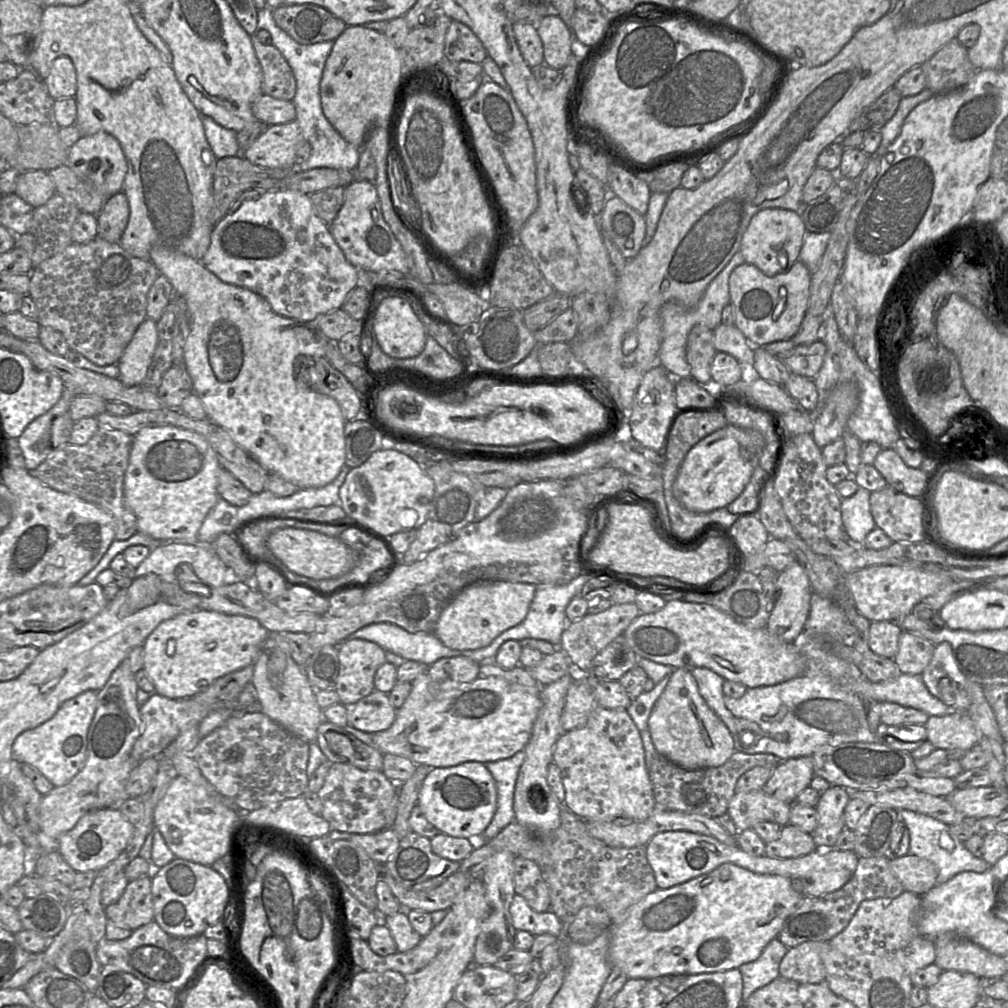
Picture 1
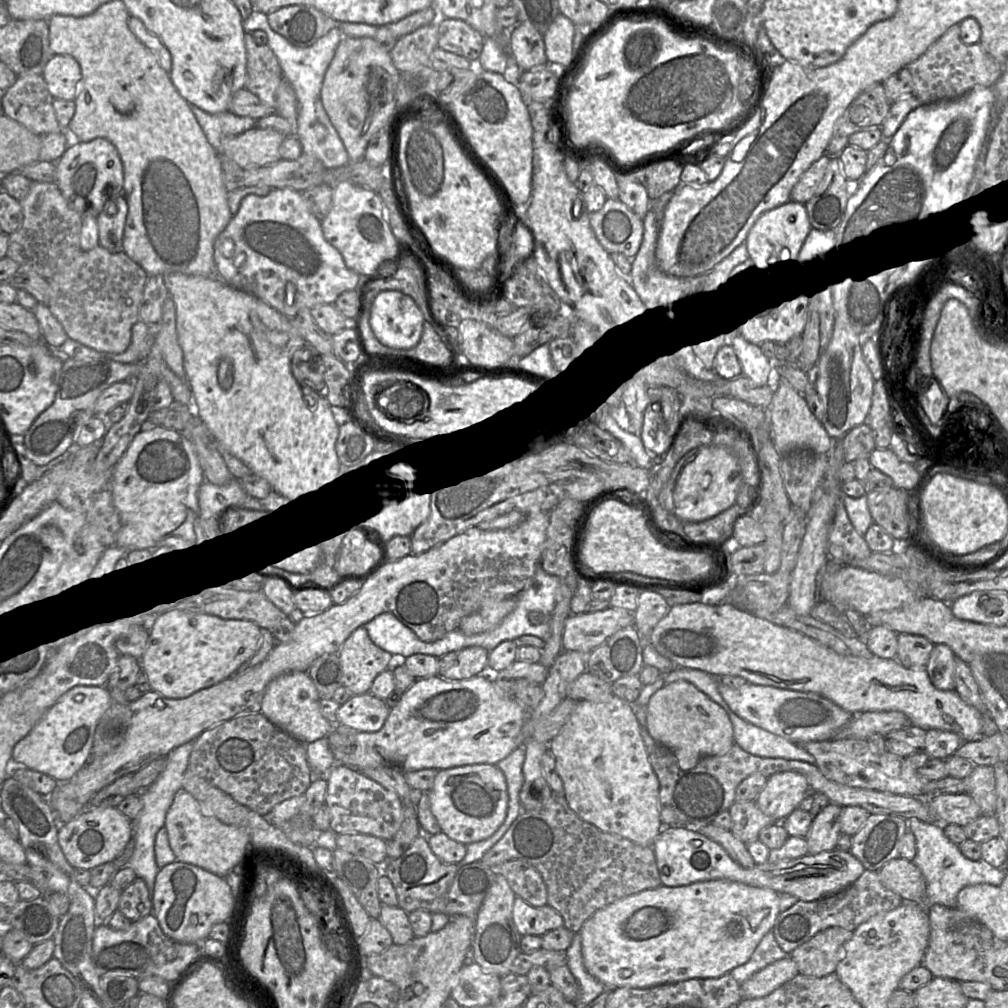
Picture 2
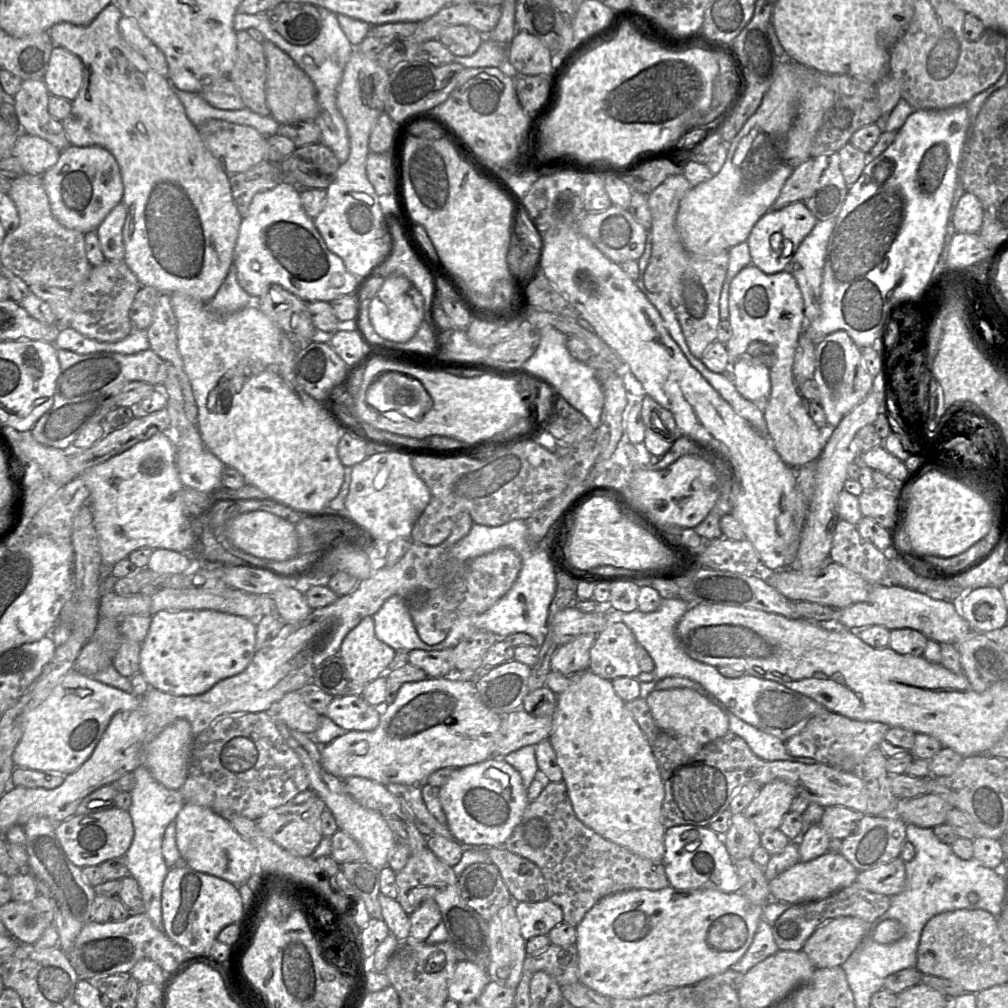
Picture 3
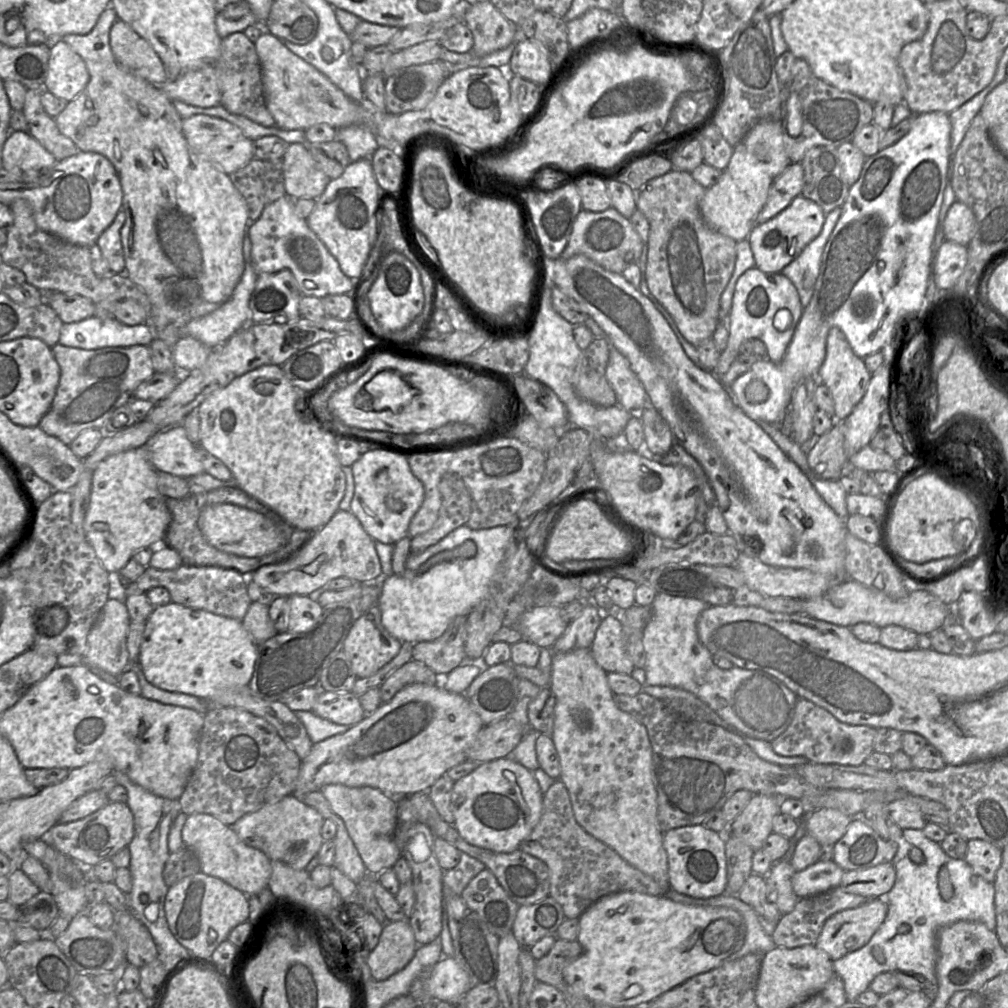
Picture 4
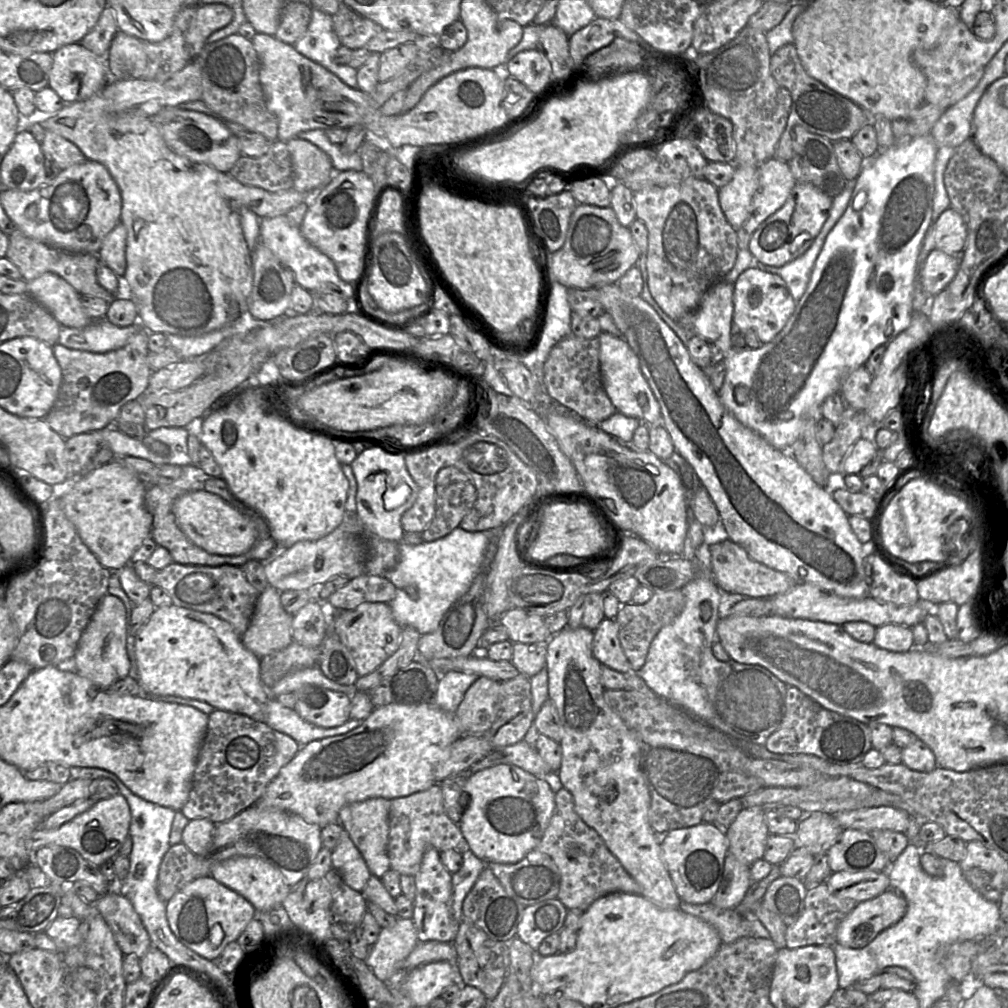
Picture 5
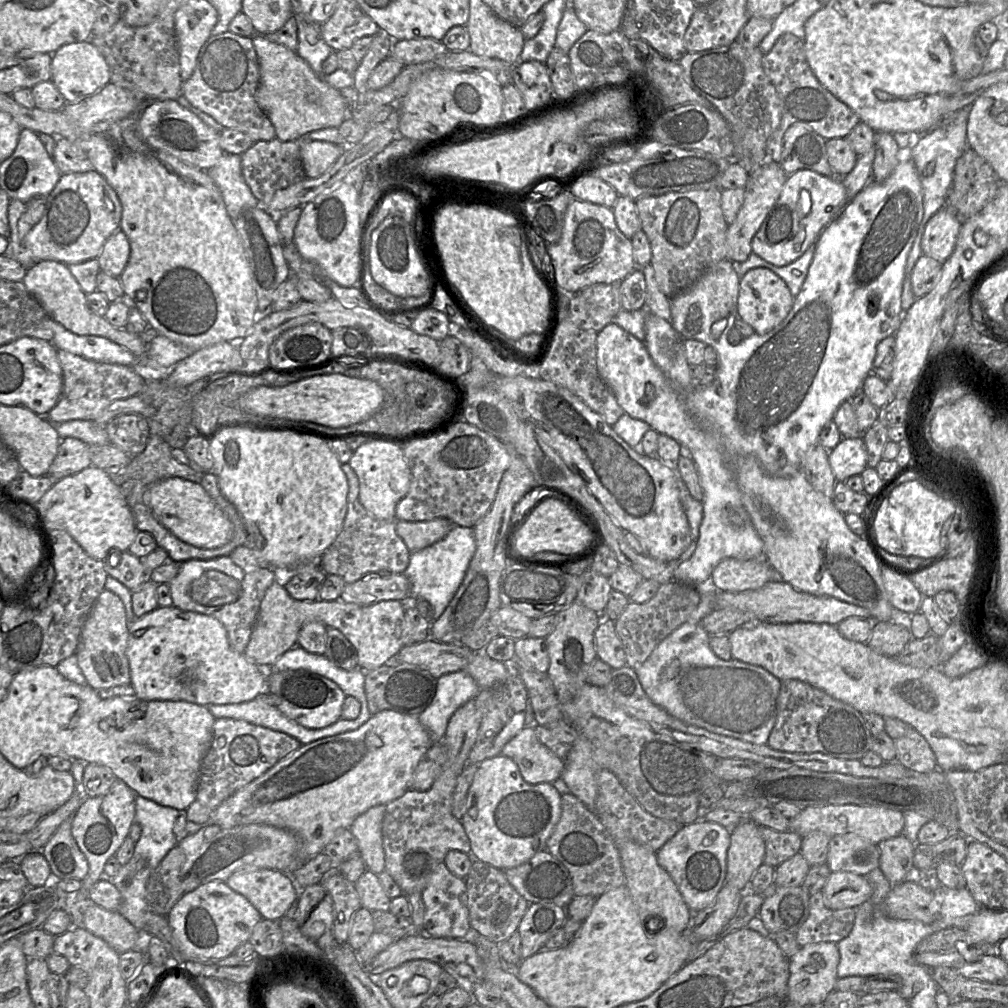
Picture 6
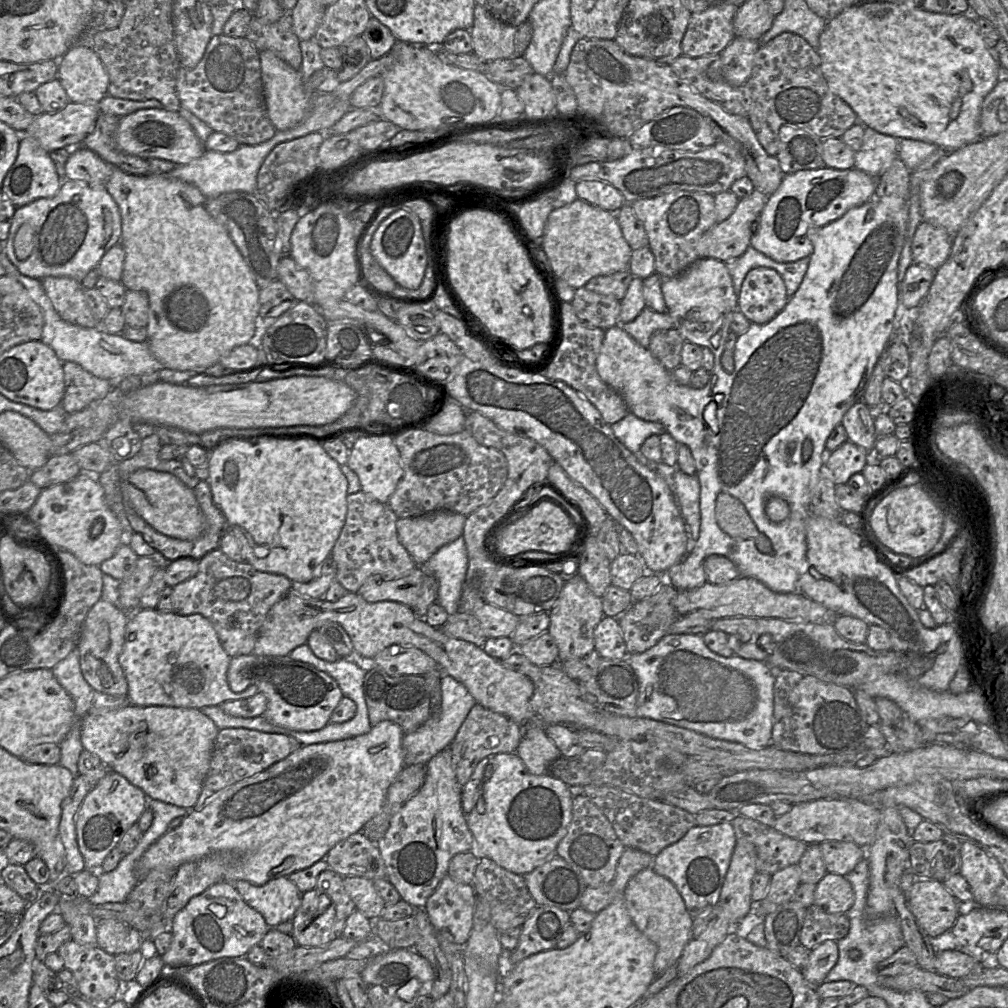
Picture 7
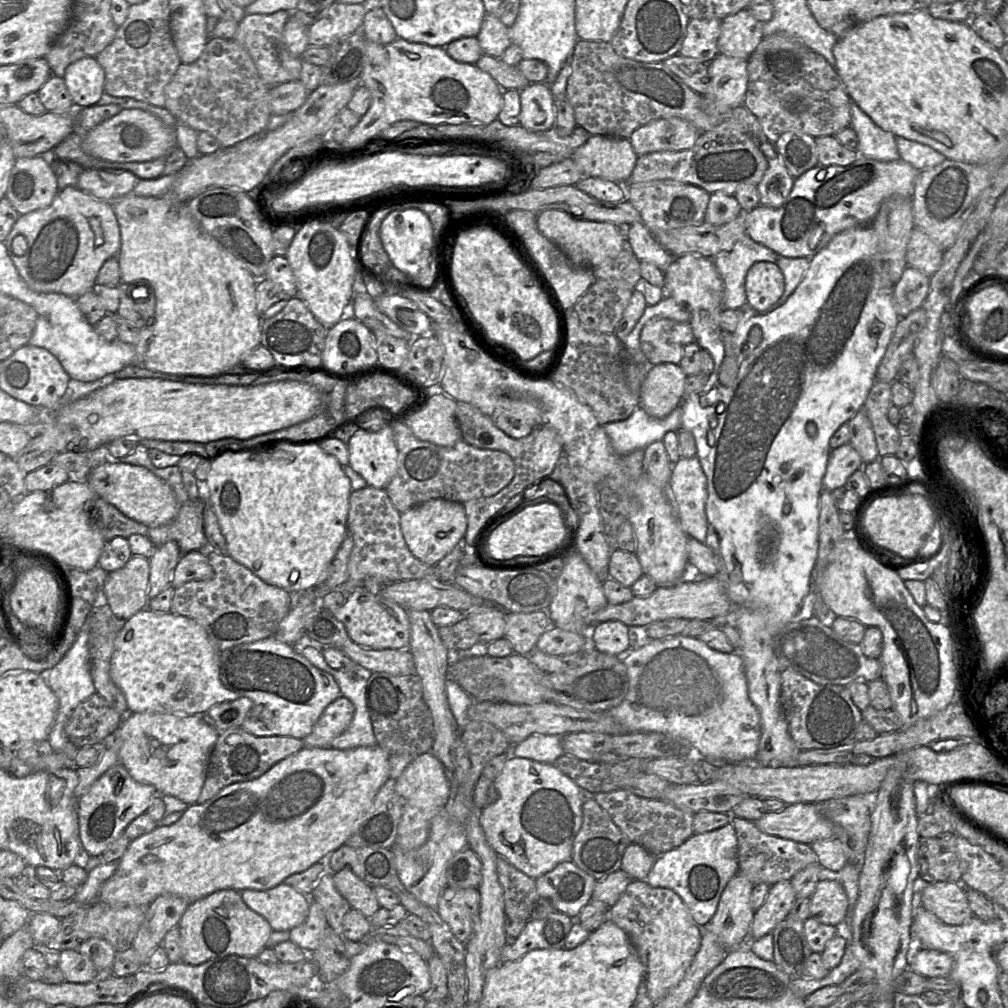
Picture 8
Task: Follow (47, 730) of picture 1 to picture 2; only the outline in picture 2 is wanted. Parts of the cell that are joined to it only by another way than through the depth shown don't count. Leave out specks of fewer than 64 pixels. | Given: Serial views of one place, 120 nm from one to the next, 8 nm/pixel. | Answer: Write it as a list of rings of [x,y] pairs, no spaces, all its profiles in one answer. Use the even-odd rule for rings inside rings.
[[[105,686],[72,687],[57,700],[31,731],[15,744],[12,759],[53,777],[59,783],[68,781],[91,758],[96,726],[111,702],[110,693]]]

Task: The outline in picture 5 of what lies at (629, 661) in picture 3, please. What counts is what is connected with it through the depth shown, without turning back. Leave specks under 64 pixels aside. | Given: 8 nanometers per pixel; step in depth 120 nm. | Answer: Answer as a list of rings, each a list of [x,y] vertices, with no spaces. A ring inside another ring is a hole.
[[[604,618],[594,631],[593,656],[604,666],[622,674],[632,671],[620,644],[615,619]]]

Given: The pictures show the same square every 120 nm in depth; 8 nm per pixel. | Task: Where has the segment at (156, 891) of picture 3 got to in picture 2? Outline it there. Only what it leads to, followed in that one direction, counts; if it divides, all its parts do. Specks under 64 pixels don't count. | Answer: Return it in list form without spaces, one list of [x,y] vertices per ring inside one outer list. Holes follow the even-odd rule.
[[[191,740],[167,755],[167,765],[158,778],[139,794],[142,808],[133,821],[133,831],[135,839],[134,852],[128,862],[136,873],[137,877],[142,878],[150,892],[151,898],[155,885],[155,878],[159,872],[155,859],[155,838],[157,832],[164,826],[166,814],[173,803],[176,793],[183,788],[183,776],[188,769],[190,755],[193,750],[195,740]]]

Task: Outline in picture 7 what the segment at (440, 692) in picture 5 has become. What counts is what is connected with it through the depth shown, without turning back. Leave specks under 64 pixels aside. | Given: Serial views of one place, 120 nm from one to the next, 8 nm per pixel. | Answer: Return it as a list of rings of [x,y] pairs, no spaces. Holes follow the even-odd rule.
[[[444,674],[441,677],[441,704],[439,709],[434,711],[422,726],[411,733],[405,734],[402,739],[405,766],[426,765],[433,756],[449,747],[475,704],[475,699],[463,684],[450,675]]]

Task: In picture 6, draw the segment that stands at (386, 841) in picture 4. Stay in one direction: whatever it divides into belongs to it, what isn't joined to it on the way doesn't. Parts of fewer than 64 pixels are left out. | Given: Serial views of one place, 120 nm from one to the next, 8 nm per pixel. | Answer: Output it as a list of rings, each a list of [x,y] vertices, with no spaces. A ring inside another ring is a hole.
[[[376,805],[359,815],[349,827],[358,845],[359,855],[366,870],[376,875],[385,870],[385,852],[382,840],[382,822],[385,805]]]

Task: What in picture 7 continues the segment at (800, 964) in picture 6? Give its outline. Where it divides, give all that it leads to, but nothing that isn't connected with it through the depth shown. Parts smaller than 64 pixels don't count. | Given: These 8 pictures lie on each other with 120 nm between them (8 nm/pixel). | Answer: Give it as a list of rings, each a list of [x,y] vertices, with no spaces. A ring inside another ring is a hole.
[[[827,940],[811,949],[809,961],[801,970],[806,981],[813,986],[824,982],[825,977],[836,965],[839,959],[837,941]]]

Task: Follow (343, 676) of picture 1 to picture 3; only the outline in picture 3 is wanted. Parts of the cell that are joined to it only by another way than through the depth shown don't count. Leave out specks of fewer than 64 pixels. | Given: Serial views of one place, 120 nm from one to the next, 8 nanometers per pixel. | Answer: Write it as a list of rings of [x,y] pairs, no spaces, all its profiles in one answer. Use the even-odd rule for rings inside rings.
[[[368,616],[346,635],[338,655],[345,663],[350,681],[367,685],[388,671],[389,665],[396,656],[396,650],[376,637],[374,619]]]

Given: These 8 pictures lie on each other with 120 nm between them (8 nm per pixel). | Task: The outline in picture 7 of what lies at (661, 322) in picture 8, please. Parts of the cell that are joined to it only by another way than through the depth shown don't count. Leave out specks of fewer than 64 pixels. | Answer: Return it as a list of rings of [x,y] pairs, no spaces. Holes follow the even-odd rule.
[[[676,329],[655,331],[648,350],[668,371],[681,365],[681,350],[685,340]]]

